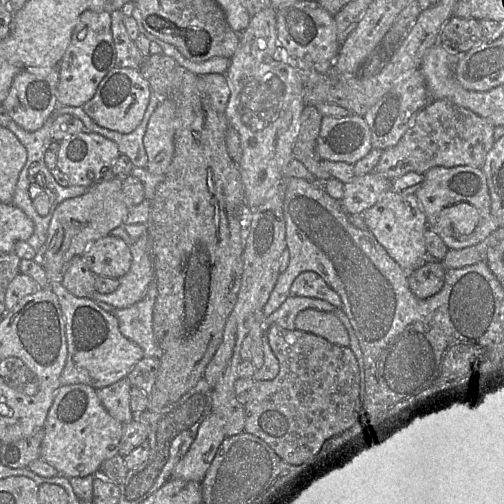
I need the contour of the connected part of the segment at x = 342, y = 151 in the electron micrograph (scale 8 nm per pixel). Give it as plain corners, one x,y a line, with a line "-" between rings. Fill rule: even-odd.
363,116
322,117
315,146
320,160
353,165
371,149
371,133

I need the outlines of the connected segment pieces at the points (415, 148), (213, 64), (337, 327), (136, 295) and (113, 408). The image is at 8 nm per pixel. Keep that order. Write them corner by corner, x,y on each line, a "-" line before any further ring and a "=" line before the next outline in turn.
443,100
430,101
416,115
413,125
404,132
397,144
382,152
374,172
393,181
409,172
424,175
433,167
480,168
495,143
493,130
491,124
465,108
455,107
=
137,7
134,8
131,17
136,20
140,34
146,36
150,41
154,41
159,44
165,55
174,58
182,67
186,68
195,75
225,74
227,72
230,65
230,58
213,57
204,62
190,61
185,58
174,45
159,39
144,28
142,23
142,15
=
304,309
295,318
295,329
315,334
339,346
349,346
348,332
332,312
=
148,232
136,239
130,246
132,262
130,270
119,279
119,287
112,293
94,294
95,301
104,301
116,309
127,308
140,301
150,283
155,281
155,270
149,254
=
125,378
109,386
96,389
99,400
106,411
121,424
127,424
137,417
130,407
131,388
132,385

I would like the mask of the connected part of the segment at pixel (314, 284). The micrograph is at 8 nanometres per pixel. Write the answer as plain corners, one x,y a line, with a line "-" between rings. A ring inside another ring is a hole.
313,271
301,272
293,281
290,296
304,296
319,298
329,302
335,307
341,307
341,298
320,275

